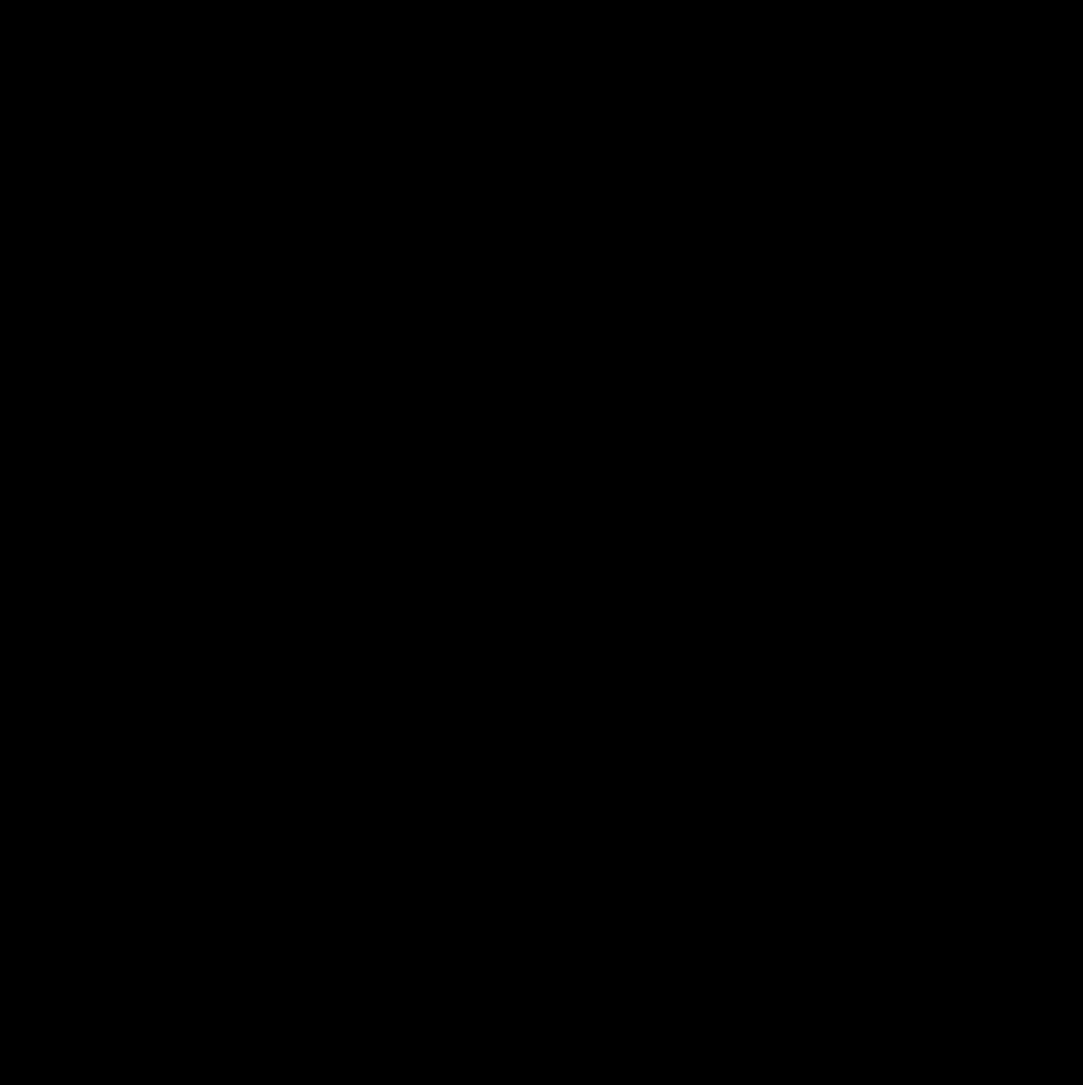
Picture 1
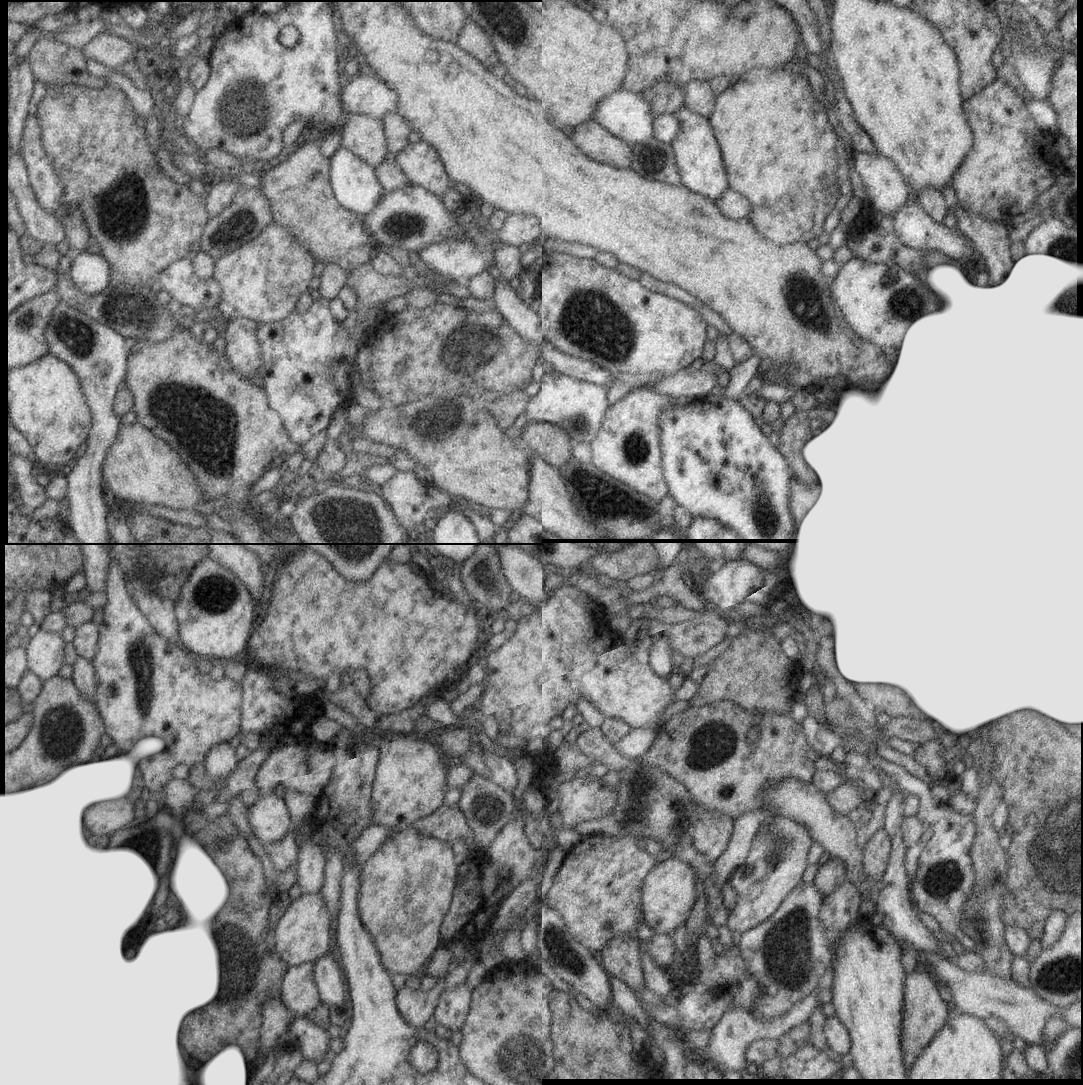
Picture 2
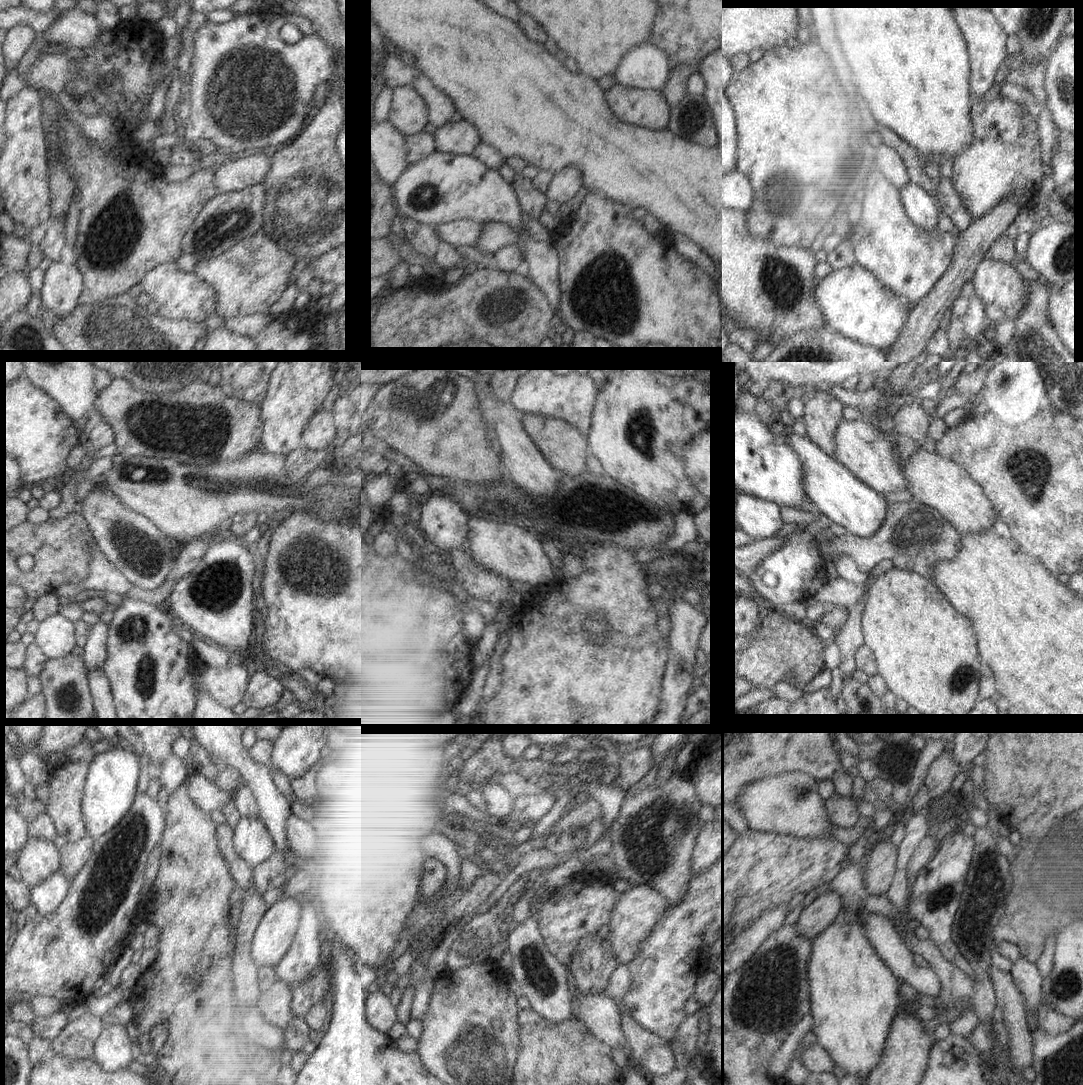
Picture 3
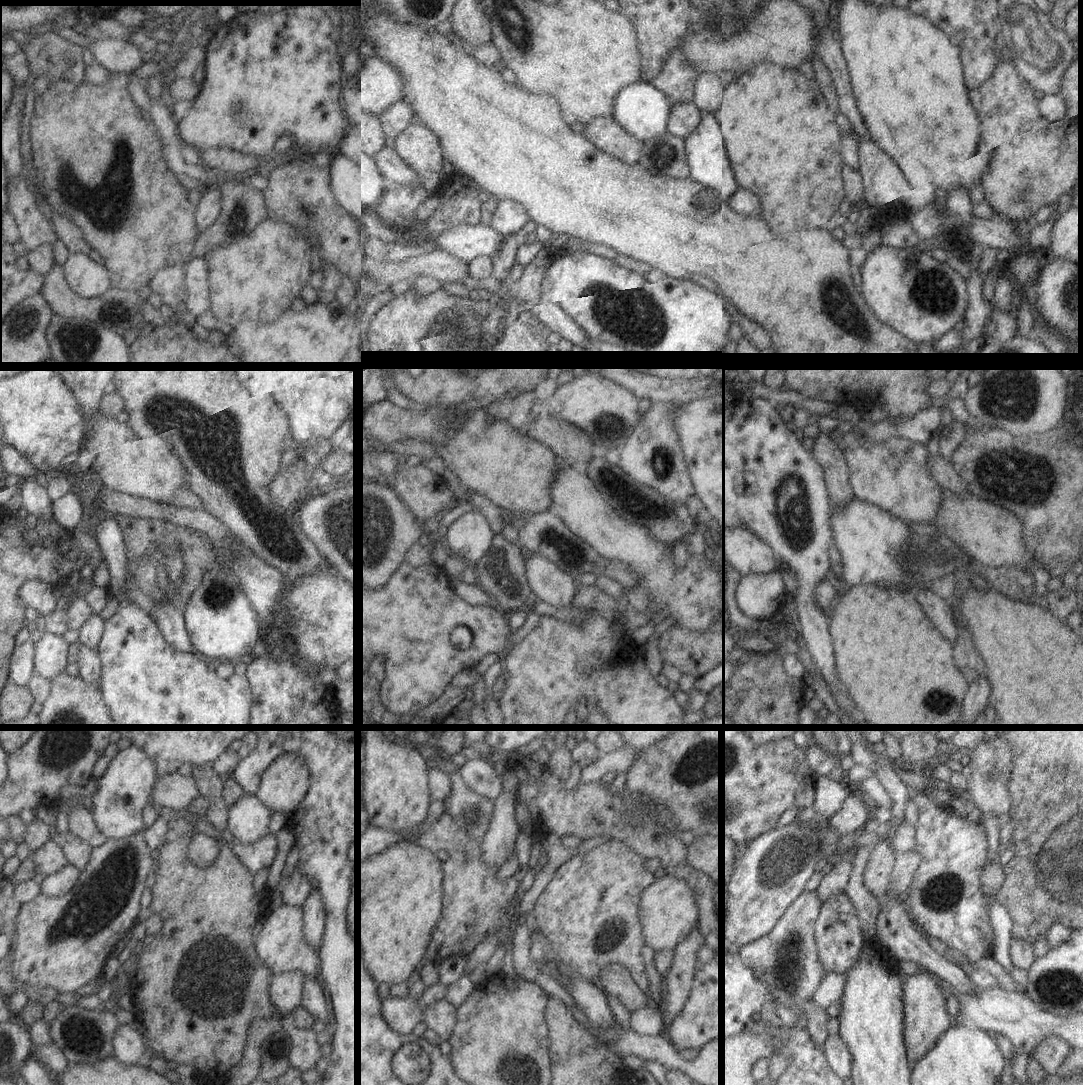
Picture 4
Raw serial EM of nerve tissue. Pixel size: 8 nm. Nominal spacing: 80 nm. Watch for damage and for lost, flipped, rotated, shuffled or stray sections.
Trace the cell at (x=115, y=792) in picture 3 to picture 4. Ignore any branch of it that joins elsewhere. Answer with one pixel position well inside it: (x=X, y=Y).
(x=126, y=788)

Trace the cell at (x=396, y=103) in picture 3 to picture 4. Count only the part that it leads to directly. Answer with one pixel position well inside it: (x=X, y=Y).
(x=361, y=130)

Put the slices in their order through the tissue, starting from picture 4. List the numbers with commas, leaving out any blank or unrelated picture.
4, 2, 3

